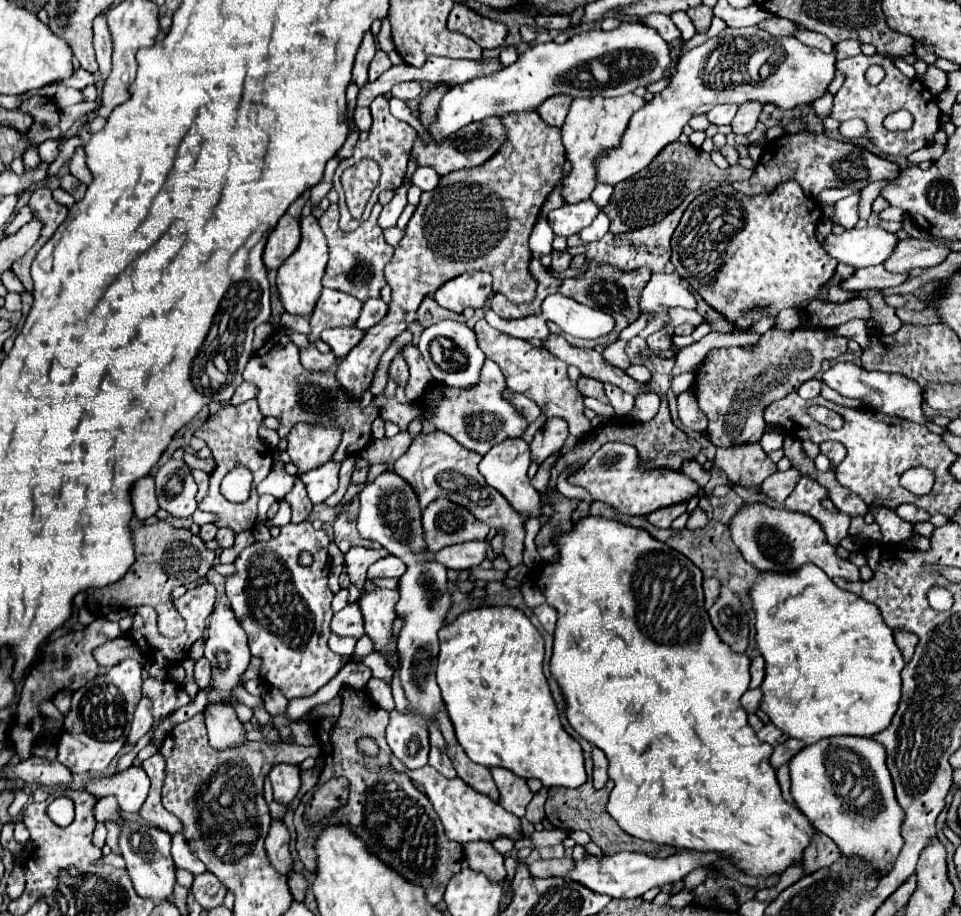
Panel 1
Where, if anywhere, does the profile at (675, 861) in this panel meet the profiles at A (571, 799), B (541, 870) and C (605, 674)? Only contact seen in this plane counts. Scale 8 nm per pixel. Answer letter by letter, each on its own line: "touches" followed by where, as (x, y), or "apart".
A: touches (640, 852)
B: touches (571, 869)
C: touches (701, 851)

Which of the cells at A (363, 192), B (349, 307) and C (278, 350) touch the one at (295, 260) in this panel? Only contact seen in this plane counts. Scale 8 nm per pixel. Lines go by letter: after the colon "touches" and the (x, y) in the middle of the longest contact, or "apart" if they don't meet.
A: apart
B: touches (315, 302)
C: apart

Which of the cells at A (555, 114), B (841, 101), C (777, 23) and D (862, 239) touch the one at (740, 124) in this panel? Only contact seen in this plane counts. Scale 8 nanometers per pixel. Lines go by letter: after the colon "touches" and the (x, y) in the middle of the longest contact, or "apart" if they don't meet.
A: apart
B: apart
C: apart
D: apart

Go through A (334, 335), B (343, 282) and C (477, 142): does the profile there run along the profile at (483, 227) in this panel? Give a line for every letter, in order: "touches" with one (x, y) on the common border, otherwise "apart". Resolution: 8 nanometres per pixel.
A: touches (354, 347)
B: touches (385, 264)
C: touches (487, 158)

